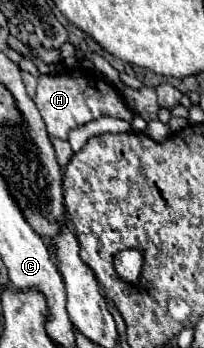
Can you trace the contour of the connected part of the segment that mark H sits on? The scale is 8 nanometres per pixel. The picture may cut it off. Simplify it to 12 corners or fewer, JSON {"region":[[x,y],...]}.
{"region":[[87,71],[41,75],[35,105],[57,139],[133,111]]}

